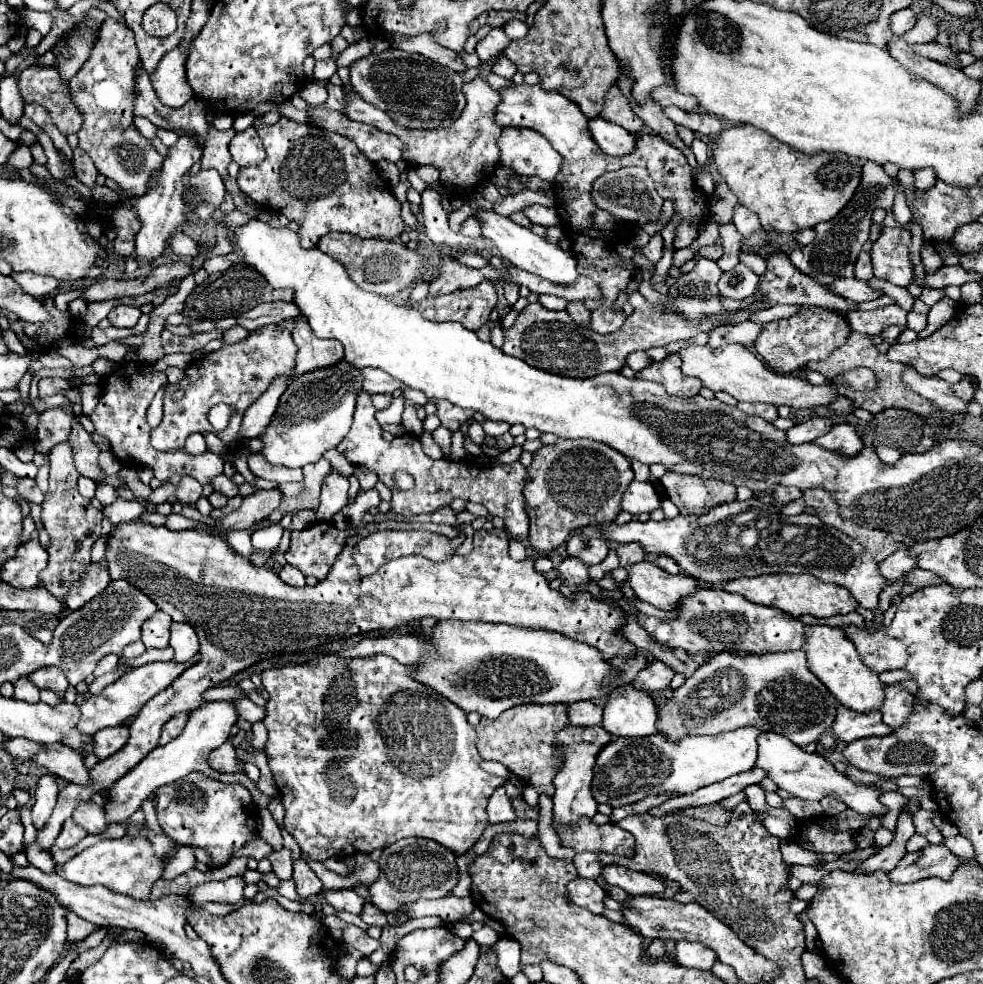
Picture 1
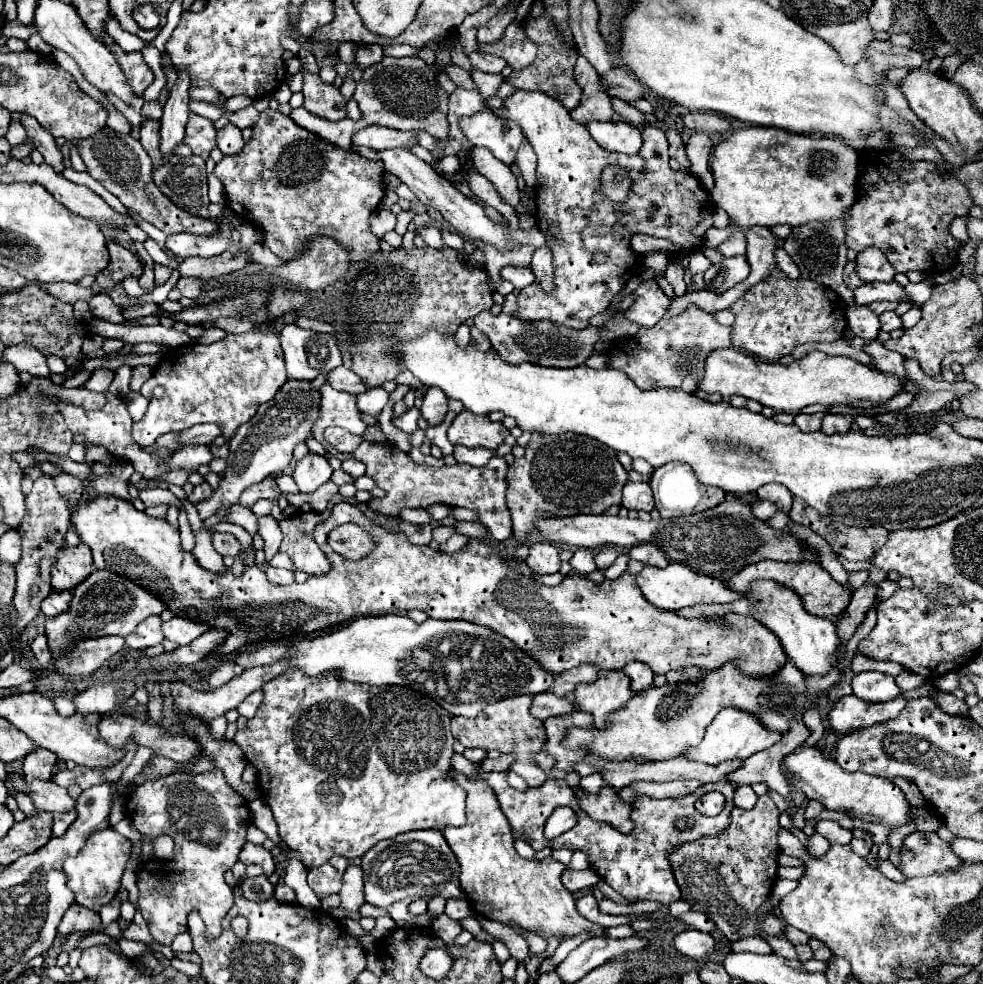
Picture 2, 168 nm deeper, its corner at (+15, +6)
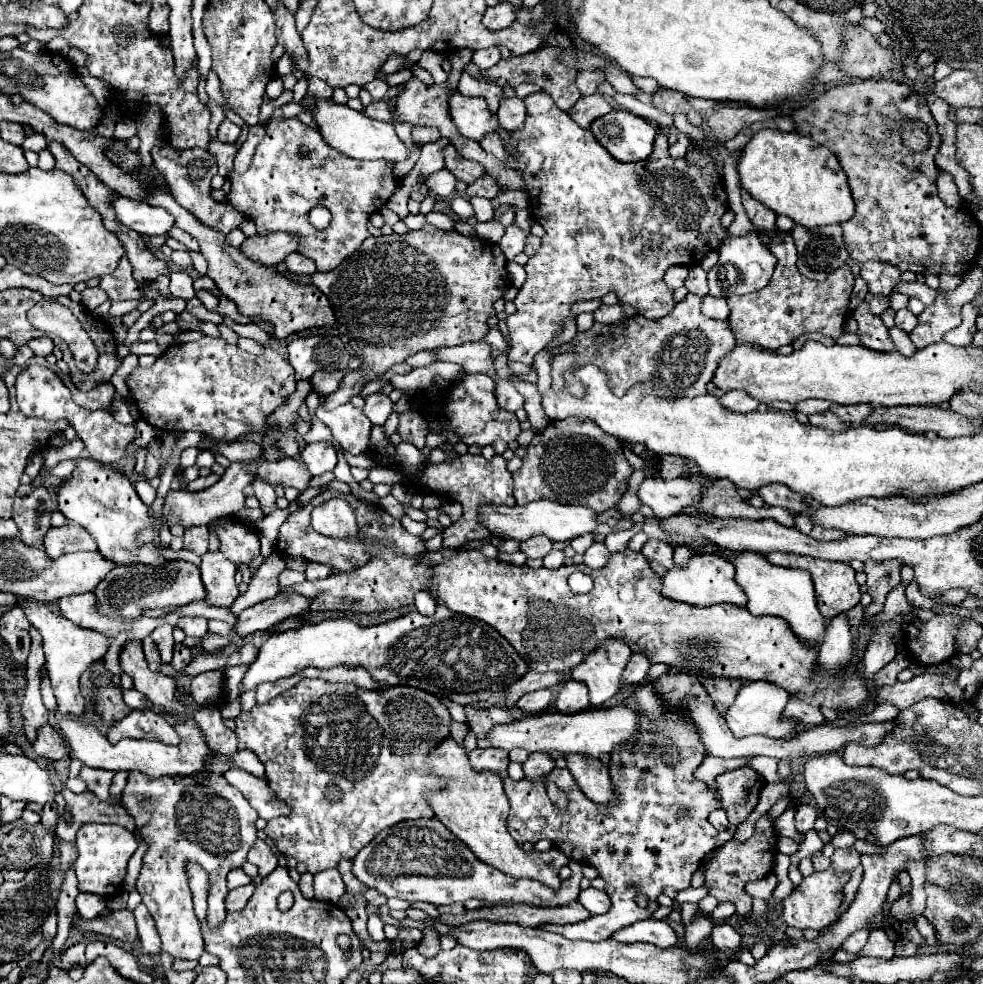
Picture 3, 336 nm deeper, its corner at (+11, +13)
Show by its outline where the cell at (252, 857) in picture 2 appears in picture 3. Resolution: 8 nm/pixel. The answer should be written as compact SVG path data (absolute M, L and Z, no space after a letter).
M256 840L254 846L248 852L248 862L252 862L258 868L260 876L266 876L268 872L272 872L278 866L278 858L276 854L270 850L270 846L264 840Z

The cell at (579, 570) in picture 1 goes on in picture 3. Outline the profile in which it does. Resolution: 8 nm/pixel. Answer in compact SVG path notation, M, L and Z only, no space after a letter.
M534 536L532 540L522 542L522 552L528 558L544 558L552 550L552 542L544 536Z

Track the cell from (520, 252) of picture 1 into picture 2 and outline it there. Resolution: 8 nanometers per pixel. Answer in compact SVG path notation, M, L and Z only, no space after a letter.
M388 149L388 151L376 151L380 161L384 163L386 171L396 175L404 185L410 187L410 191L428 207L434 207L442 213L442 217L452 225L452 229L456 233L460 233L464 239L470 241L484 241L484 243L492 243L498 249L506 249L508 245L508 235L504 231L502 225L494 225L494 221L490 221L484 213L484 209L480 205L476 205L474 201L466 199L458 189L452 187L450 181L446 181L442 175L438 175L428 163L424 163L422 159L418 159L414 153L410 153L410 149Z

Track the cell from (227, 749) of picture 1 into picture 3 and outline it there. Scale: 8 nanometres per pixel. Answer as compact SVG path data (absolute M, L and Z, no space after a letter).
M132 710L120 722L108 730L108 740L118 742L120 738L144 738L158 740L168 746L178 746L180 738L166 718L154 710Z

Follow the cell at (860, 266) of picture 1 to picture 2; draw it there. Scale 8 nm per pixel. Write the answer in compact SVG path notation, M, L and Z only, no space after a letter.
M848 263L846 267L844 267L844 283L850 287L850 289L856 289L862 281L856 277L856 269L854 269L856 265L854 263Z

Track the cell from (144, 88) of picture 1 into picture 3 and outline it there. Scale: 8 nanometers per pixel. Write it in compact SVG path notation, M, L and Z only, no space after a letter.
M158 144L158 146L152 148L152 160L154 160L156 170L164 176L164 182L168 184L170 194L174 196L174 200L180 206L184 206L186 210L194 212L194 216L198 220L202 220L204 224L208 224L208 226L224 232L224 234L228 234L230 230L240 226L244 216L234 206L216 202L210 196L210 192L212 192L210 180L216 176L216 162L214 162L212 154L208 150L200 150L200 148L194 148L194 150L174 150L168 144Z

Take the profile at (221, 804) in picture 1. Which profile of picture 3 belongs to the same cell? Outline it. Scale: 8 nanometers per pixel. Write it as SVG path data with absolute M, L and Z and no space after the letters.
M130 772L128 784L122 792L122 806L128 810L130 816L136 820L136 830L138 834L148 842L148 852L144 856L144 864L136 882L136 890L142 894L142 902L146 904L150 916L156 922L158 934L162 938L162 950L172 954L174 958L200 958L204 952L204 940L200 934L200 922L196 918L191 899L191 890L186 878L186 866L188 862L200 864L210 882L208 894L207 922L210 928L218 928L224 918L226 918L225 897L229 889L227 887L226 874L232 868L238 868L246 862L248 848L252 848L256 840L256 826L254 822L258 820L256 810L248 804L248 800L232 788L222 774L214 772L194 772L192 776L160 776L152 778L142 772Z

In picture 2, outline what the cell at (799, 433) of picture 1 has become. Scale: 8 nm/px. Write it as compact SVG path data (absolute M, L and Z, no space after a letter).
M824 413L796 415L796 417L794 417L794 423L796 423L796 425L798 425L802 431L810 433L810 431L818 431L818 429L820 429L820 425L822 425L822 417L824 417Z

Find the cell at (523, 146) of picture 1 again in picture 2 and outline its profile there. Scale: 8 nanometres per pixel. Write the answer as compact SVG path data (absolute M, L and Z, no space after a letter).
M492 109L460 119L460 129L474 147L490 149L506 165L516 161L516 151L524 141L522 129L514 121L494 115Z

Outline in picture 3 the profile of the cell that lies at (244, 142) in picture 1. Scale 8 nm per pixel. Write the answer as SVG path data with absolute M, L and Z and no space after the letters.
M228 118L220 124L218 128L218 140L220 142L228 142L228 144L234 144L240 136L240 128L236 124L232 124Z

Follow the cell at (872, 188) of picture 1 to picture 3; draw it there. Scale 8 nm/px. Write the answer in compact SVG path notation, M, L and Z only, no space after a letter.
M832 224L832 226L824 226L824 228L804 228L804 226L794 226L794 230L790 232L796 248L798 248L798 270L812 280L826 280L826 276L830 272L834 272L836 268L840 268L846 260L848 260L848 252L844 248L844 240L842 240L842 228L840 224Z

